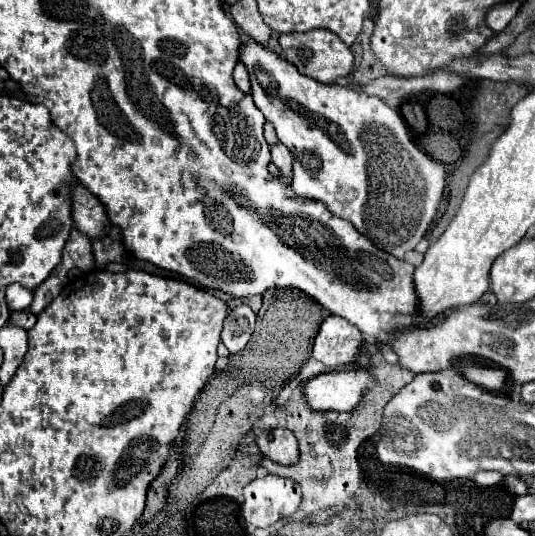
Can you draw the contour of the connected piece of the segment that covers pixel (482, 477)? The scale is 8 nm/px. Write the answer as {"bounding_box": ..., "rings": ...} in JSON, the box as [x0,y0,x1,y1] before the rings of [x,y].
{"bounding_box":[475,471,503,487],"rings":[[[477,471],[477,473],[475,473],[475,483],[483,485],[483,487],[495,485],[495,483],[499,483],[501,479],[503,479],[503,475],[497,473],[497,471]]]}

